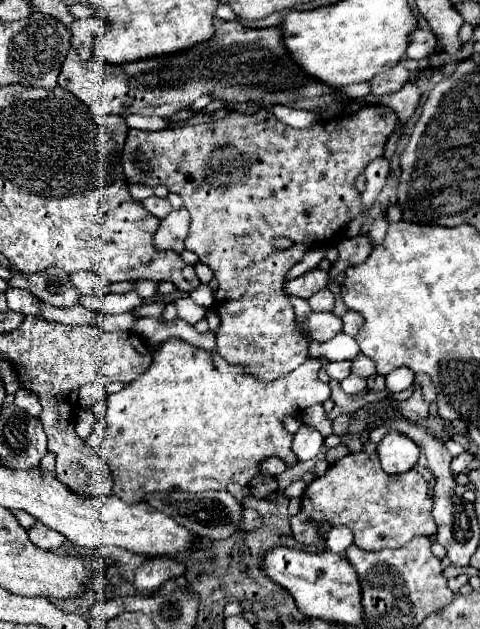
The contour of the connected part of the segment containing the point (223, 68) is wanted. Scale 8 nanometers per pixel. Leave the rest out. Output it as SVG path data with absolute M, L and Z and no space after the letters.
M215 18L215 36L211 42L199 44L187 52L179 52L177 56L163 56L163 58L151 58L151 60L141 60L141 62L131 62L131 64L121 64L121 66L109 66L101 64L99 60L91 58L87 62L79 60L77 50L71 48L63 66L61 74L57 78L57 84L65 90L69 90L73 96L77 96L89 110L97 116L105 114L119 114L123 118L131 114L141 114L141 116L161 116L169 118L173 112L187 108L197 100L199 96L211 92L215 98L223 98L229 104L235 102L247 102L255 100L261 102L265 110L271 110L273 104L285 104L291 108L301 108L301 110L319 110L319 108L329 108L335 100L335 94L331 92L329 86L313 80L307 76L285 52L285 46L281 42L281 28L265 28L265 30L251 30L241 26L239 22L225 22Z

